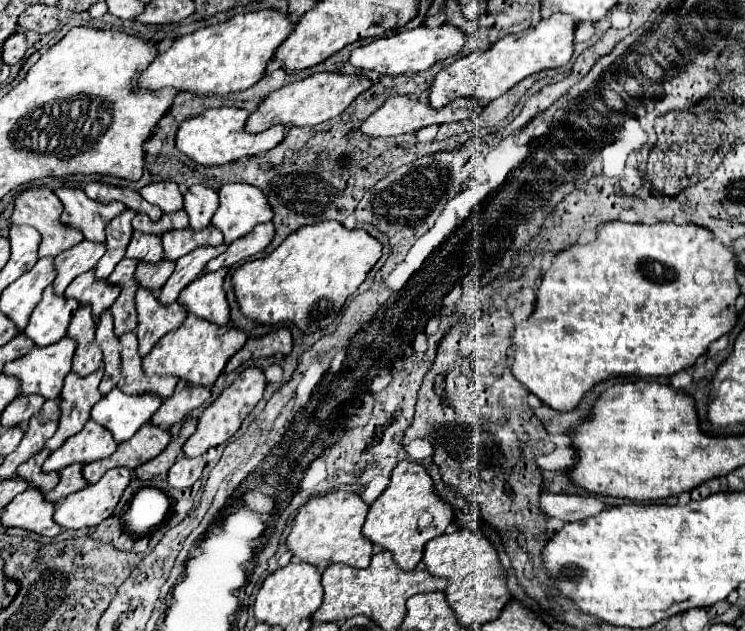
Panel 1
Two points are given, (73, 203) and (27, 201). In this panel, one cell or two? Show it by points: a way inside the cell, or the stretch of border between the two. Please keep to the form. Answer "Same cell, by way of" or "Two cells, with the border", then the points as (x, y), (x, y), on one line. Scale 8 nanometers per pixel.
Two cells, with the border (55, 192), (64, 205), (64, 211), (61, 215), (62, 222), (80, 230), (85, 239)

